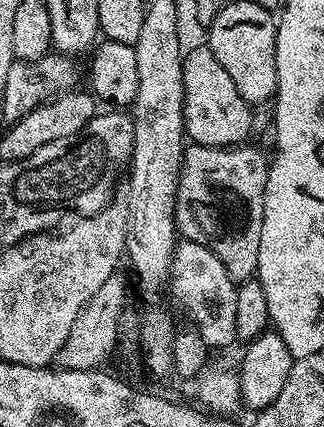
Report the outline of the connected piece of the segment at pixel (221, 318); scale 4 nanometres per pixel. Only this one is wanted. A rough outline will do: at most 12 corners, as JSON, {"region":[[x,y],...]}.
{"region":[[182,239],[169,294],[209,348],[236,343],[237,286],[208,246]]}

